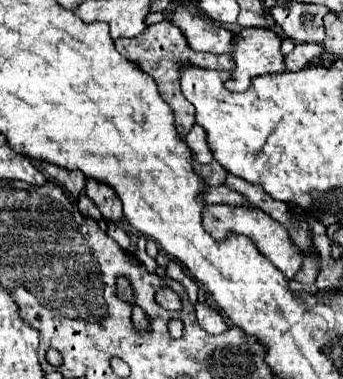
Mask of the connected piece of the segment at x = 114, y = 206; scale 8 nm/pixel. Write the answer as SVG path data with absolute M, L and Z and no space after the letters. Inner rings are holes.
M86 179L86 193L102 211L104 219L108 221L122 219L122 201L114 193L114 189L110 189L110 185L94 181L94 179Z

